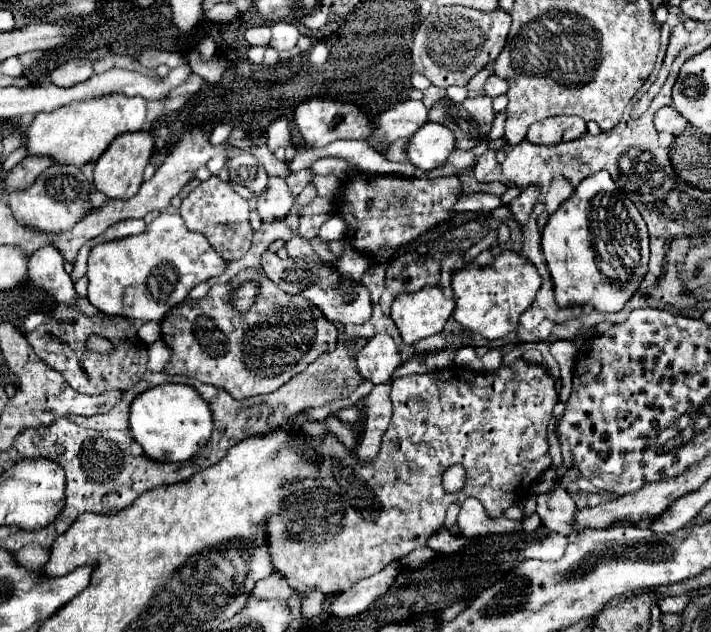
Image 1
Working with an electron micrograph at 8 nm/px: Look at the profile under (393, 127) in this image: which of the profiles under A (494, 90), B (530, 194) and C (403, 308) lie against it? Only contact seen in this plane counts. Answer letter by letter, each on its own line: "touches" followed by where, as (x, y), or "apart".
A: apart
B: apart
C: apart

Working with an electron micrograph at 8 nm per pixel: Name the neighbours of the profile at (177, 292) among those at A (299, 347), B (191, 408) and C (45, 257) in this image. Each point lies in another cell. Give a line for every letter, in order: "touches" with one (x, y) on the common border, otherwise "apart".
A: touches (172, 308)
B: apart
C: touches (93, 305)

